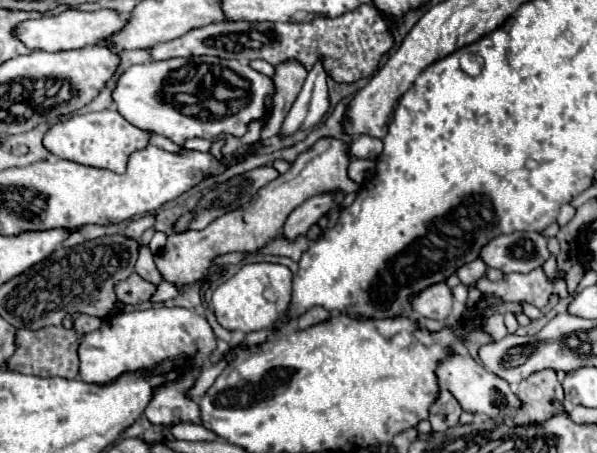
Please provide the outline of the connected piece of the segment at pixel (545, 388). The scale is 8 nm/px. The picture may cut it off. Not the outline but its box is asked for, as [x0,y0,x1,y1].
[515,371,563,427]

